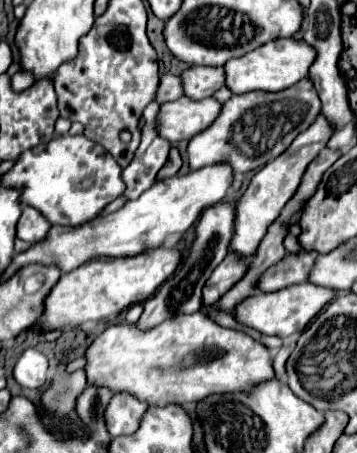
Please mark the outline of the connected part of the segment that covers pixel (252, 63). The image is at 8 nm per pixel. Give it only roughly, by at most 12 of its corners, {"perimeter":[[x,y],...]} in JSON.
{"perimeter":[[292,38],[224,64],[232,94],[280,92],[308,76],[314,50]]}

